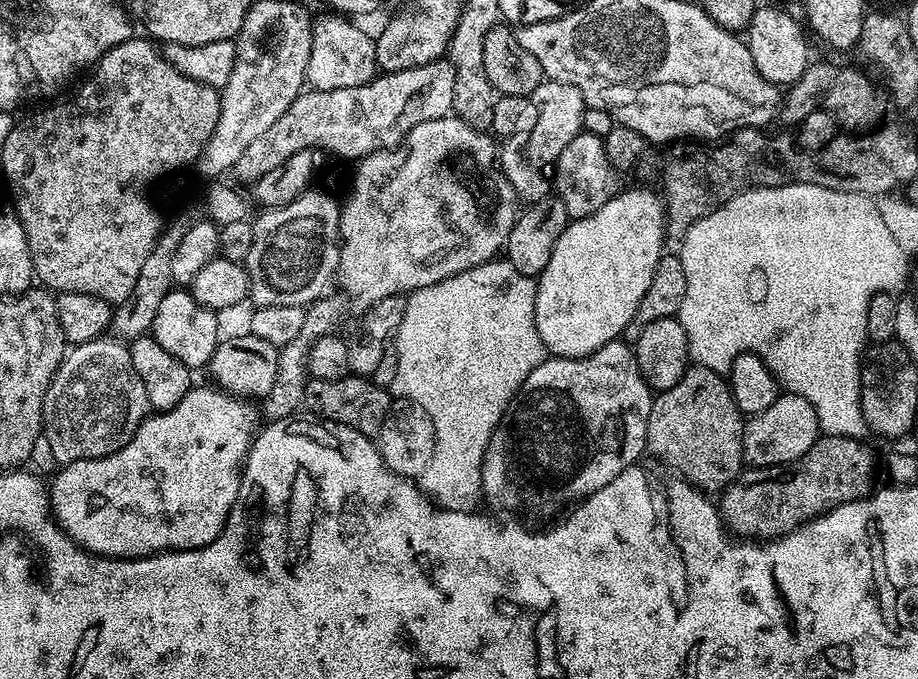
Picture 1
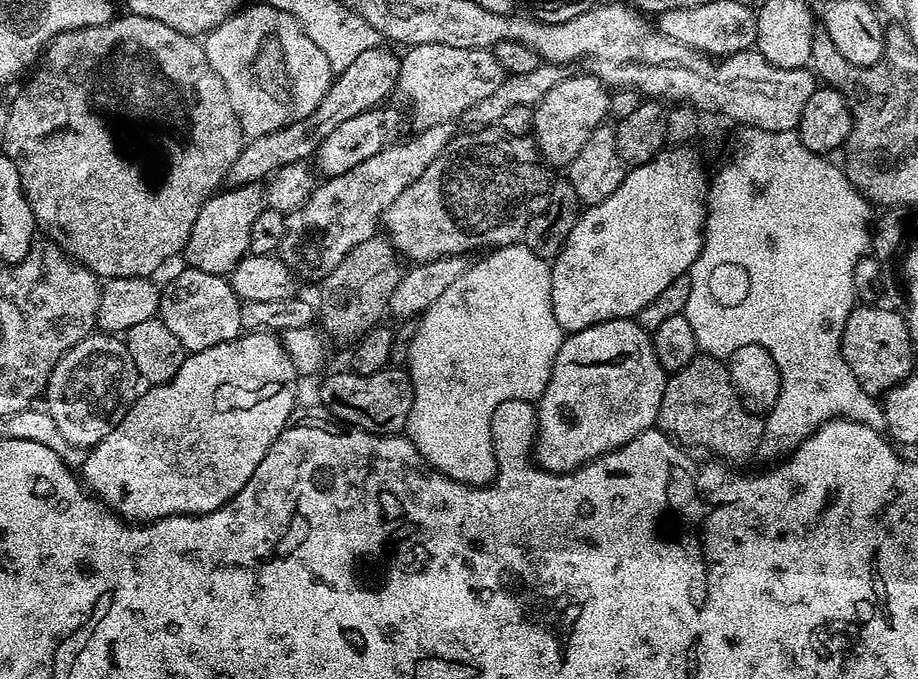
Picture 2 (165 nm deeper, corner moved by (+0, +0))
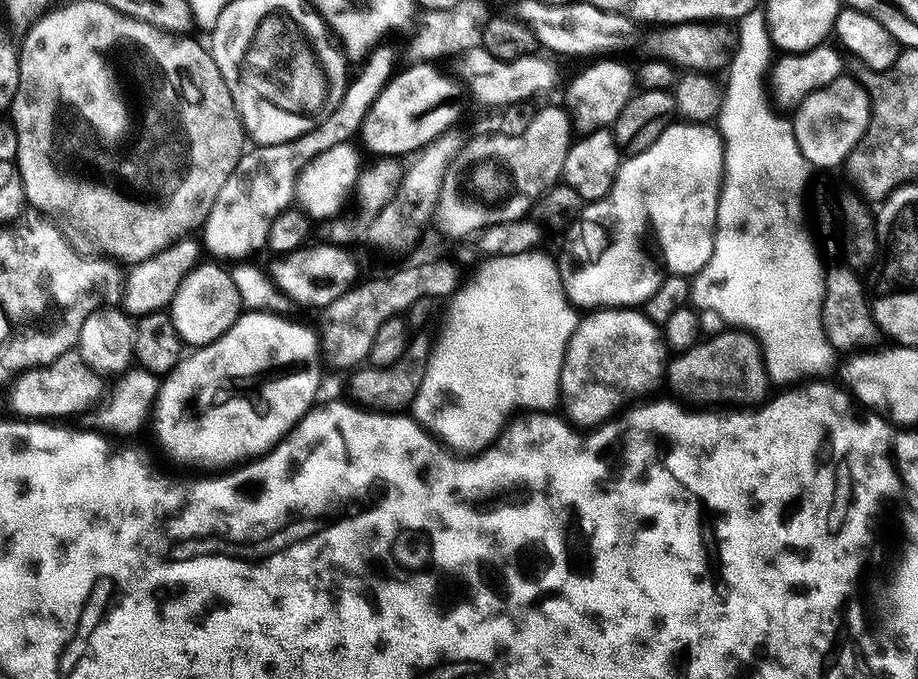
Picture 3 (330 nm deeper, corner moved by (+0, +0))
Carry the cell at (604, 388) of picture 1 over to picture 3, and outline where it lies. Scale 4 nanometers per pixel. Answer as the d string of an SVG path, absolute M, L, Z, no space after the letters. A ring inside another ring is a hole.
M605 308L589 311L585 316L588 317L585 320L583 317L577 323L564 355L560 371L560 398L562 408L568 411L567 419L573 425L599 426L613 419L625 406L647 397L644 396L647 392L654 391L662 384L670 352L664 343L661 325L648 319L643 311L632 308Z

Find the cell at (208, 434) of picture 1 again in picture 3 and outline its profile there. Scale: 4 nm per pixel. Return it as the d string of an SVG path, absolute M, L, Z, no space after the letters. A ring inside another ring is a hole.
M245 311L214 342L205 344L197 350L192 350L180 363L163 377L160 390L156 394L156 403L154 405L154 424L156 420L156 436L160 439L160 444L176 460L181 460L184 464L205 464L208 470L224 470L229 466L239 465L241 462L247 462L253 458L260 458L269 450L276 447L285 436L291 433L299 420L305 419L308 413L313 411L317 403L316 395L320 392L320 364L322 365L322 349L317 333L312 332L304 324L295 324L284 314L275 312L253 312Z

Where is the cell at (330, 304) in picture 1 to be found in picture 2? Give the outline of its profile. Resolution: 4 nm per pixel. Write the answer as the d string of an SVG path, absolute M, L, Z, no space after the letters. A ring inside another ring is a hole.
M373 236L359 243L358 246L350 250L346 257L328 273L319 283L320 294L316 297L316 316L319 327L323 333L331 338L357 339L360 335L368 332L369 329L377 327L381 323L382 314L387 311L388 298L393 293L394 287L401 280L404 270L400 268L401 261L397 258L395 248L385 238Z

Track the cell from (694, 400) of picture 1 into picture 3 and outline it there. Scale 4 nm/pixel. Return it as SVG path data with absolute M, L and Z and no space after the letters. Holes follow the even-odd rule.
M743 330L724 331L728 332L720 332L709 340L701 339L693 348L673 355L666 365L666 384L677 392L675 395L681 401L692 406L759 406L765 403L770 396L770 381L764 369L764 354L760 351L759 340Z

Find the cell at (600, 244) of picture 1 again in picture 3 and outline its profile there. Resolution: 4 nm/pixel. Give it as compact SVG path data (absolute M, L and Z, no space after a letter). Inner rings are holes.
M673 122L656 139L645 152L639 152L637 156L628 156L623 161L616 175L616 181L612 189L600 200L585 203L580 211L578 219L567 229L569 260L562 264L560 277L564 283L564 293L567 294L573 305L580 310L603 310L605 308L632 308L643 305L644 301L662 286L666 269L673 276L693 277L703 270L706 262L710 262L712 247L716 241L716 207L720 201L720 185L724 183L724 142L720 139L720 133L708 122Z

